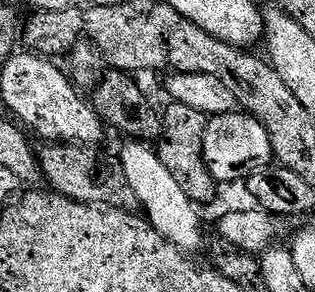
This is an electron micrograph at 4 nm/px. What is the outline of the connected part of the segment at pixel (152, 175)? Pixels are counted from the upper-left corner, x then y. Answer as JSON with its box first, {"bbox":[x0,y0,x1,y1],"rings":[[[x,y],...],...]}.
{"bbox":[118,141,204,253],"rings":[[[128,141],[128,144],[118,152],[122,169],[126,169],[126,181],[130,181],[130,189],[138,197],[141,208],[152,228],[162,237],[166,237],[180,251],[197,253],[204,247],[204,227],[200,224],[197,204],[174,181],[170,169],[162,165],[159,154],[147,142]]]}

